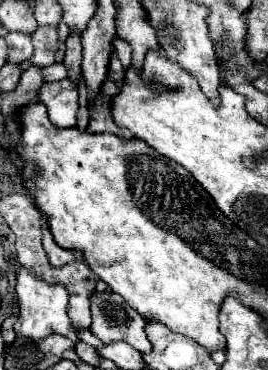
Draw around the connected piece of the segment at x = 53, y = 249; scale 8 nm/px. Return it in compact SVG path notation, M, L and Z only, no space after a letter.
M43 220L43 248L47 252L49 262L55 268L57 266L65 266L65 264L75 262L75 260L85 260L83 258L83 252L79 252L79 250L65 250L65 248L57 246L55 240L53 240L53 236L51 236L51 232L49 232L49 228L47 228L47 222L45 220Z

